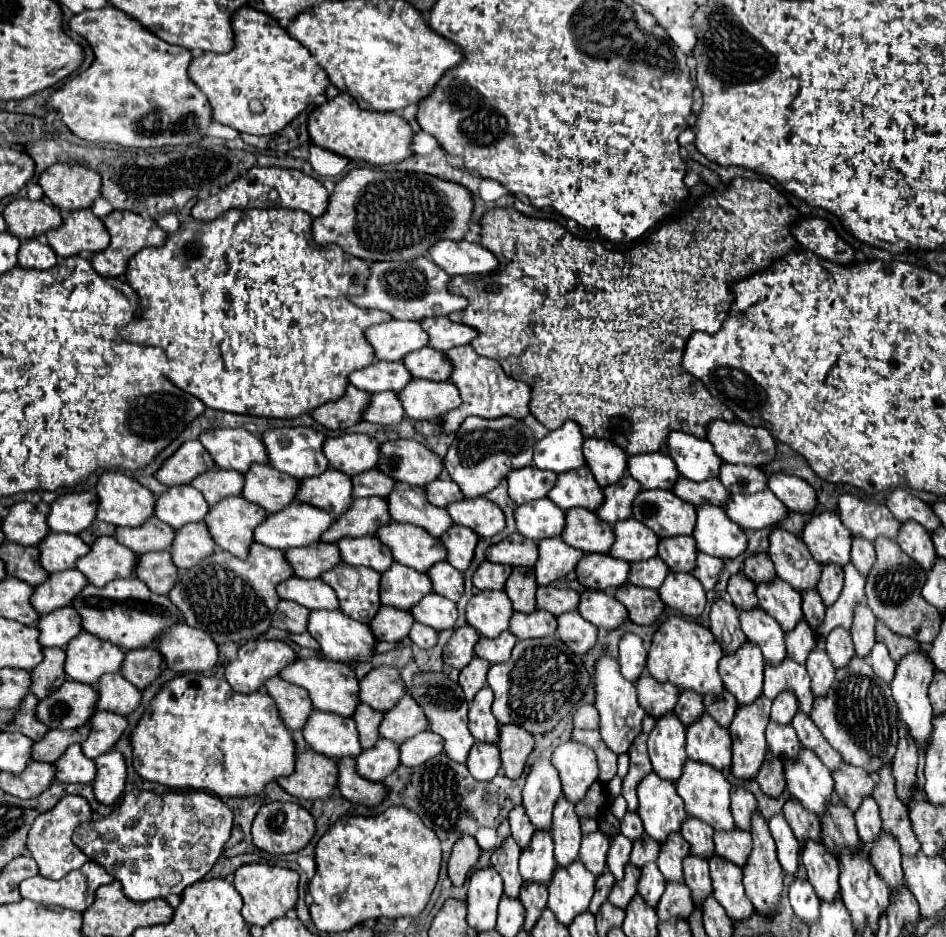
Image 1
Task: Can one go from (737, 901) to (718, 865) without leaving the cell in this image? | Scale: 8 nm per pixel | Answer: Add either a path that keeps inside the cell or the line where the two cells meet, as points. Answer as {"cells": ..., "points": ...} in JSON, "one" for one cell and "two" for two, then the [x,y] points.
{"cells":"one","points":[[737,897],[730,881]]}

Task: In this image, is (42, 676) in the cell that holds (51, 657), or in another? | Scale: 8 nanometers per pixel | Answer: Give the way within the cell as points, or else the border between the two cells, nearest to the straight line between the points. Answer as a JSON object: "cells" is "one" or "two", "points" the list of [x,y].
{"cells":"one","points":[[53,668]]}

